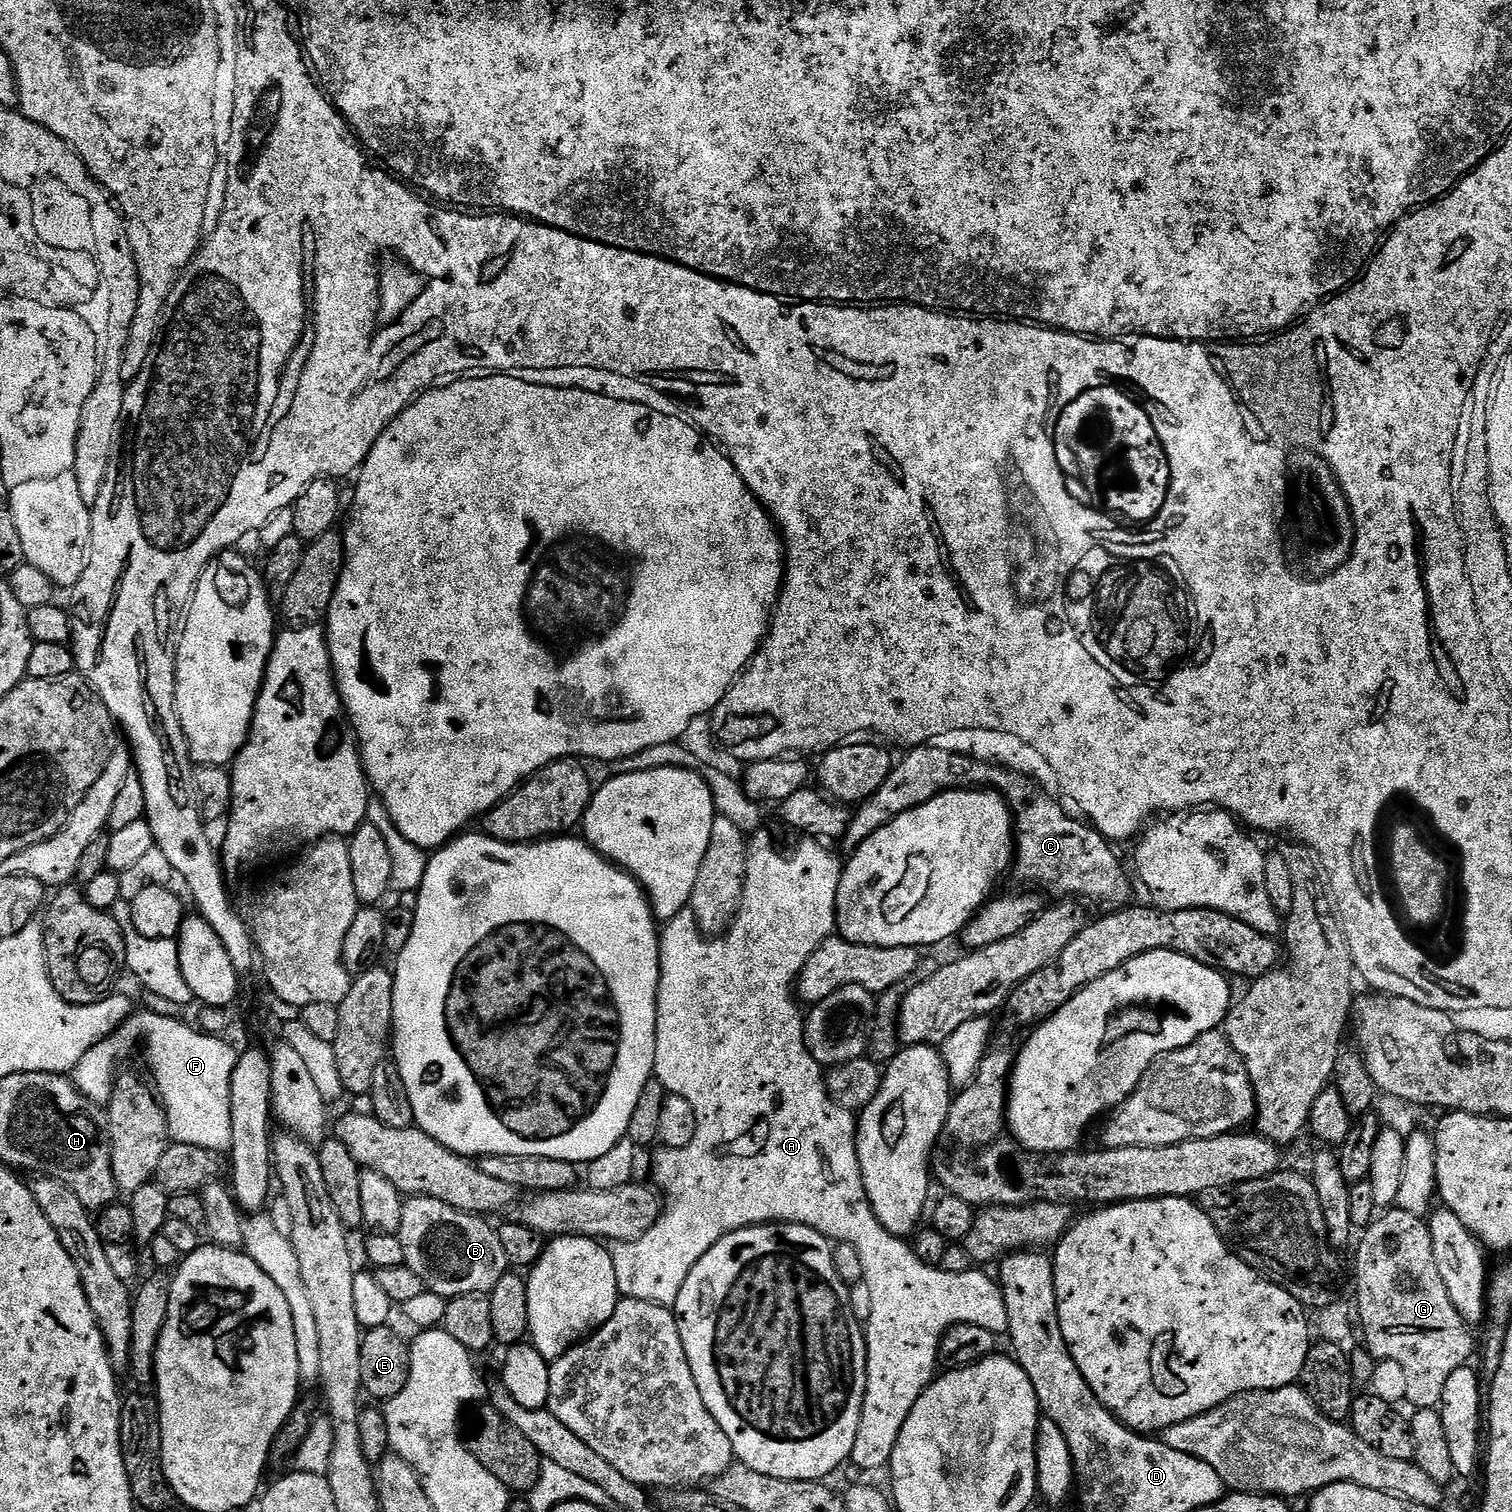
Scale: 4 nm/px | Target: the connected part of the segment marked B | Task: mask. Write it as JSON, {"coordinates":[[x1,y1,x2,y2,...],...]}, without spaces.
{"coordinates":[[409,1196,405,1199,404,1209,402,1210,402,1226,398,1233,402,1242,402,1250,404,1251,404,1263,410,1270,414,1270,414,1274,418,1276,424,1283,425,1289,439,1296,451,1298,453,1296,483,1296,494,1290,494,1286,498,1286,498,1278,502,1278,510,1271,510,1265,506,1258,506,1250,502,1250,502,1242,498,1242,498,1234,493,1225,488,1225,489,1221,483,1216,477,1216,470,1212,459,1212,456,1208,446,1206,446,1202,438,1202,438,1198,430,1198,429,1196]]}

